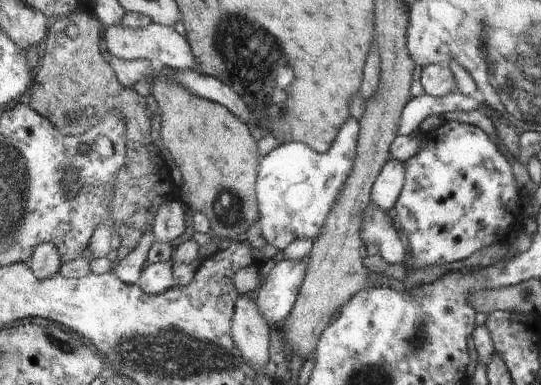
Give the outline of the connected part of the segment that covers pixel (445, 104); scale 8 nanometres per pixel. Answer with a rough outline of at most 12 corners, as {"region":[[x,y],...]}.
{"region":[[456,91],[426,93],[402,110],[398,136],[412,136],[431,115],[475,111],[481,100]]}

